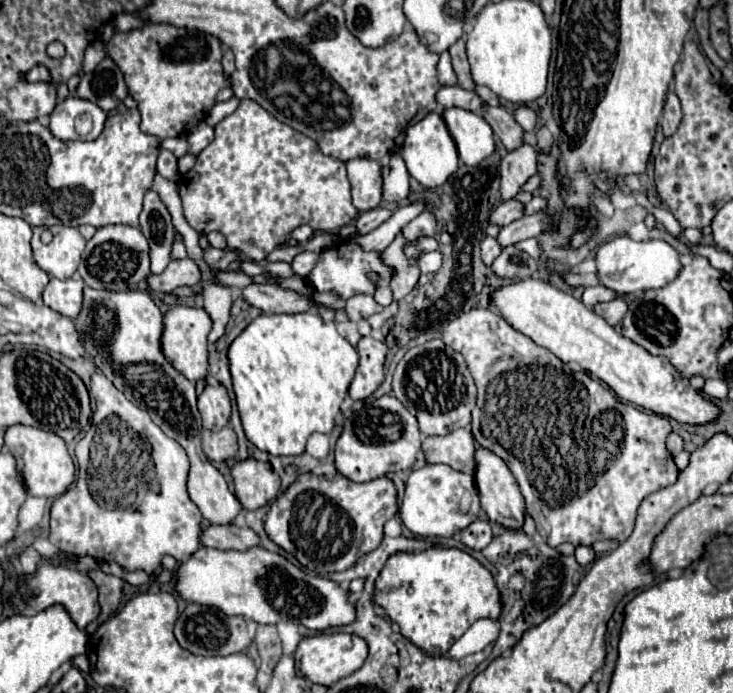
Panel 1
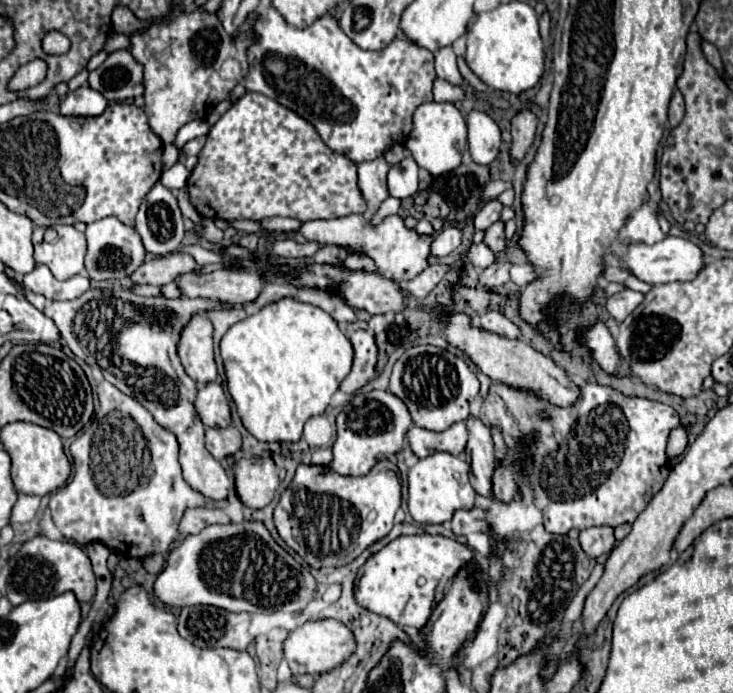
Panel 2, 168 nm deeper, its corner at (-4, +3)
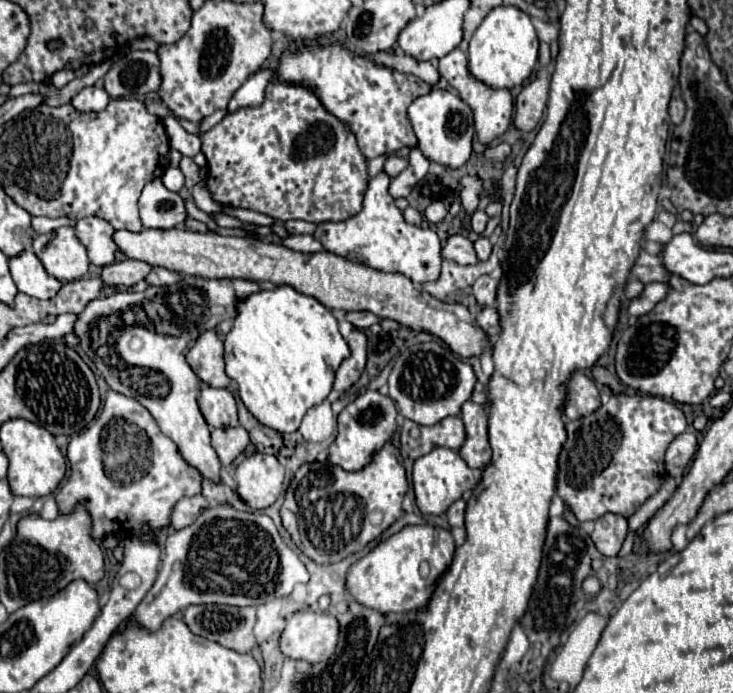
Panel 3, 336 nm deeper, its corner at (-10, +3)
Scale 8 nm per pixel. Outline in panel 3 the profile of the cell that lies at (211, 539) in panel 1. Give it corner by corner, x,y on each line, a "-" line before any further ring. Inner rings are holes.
194,496
194,498
182,498
182,502
178,502
178,506
174,506
172,510
172,528
174,530
182,530
186,526
190,526
202,510
210,508
210,502
204,496

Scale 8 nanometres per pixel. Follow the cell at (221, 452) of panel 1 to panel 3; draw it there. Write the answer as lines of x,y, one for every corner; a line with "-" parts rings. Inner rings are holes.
242,426
236,428
214,428
212,430
212,446
218,452
222,464
230,464
236,460
240,452
248,446
248,432

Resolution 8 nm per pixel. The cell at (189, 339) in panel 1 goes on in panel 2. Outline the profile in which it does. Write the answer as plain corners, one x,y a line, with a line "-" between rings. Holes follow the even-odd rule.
196,314
180,336
178,356
182,360
186,374
198,384
208,384
218,378
212,348
212,332
212,322
206,316

